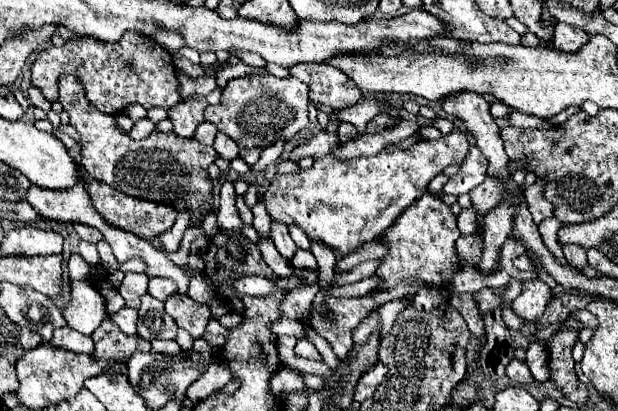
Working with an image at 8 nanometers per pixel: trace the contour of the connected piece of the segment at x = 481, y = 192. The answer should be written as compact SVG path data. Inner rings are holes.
M487 176L483 184L479 184L475 190L469 192L469 198L477 210L477 234L483 232L483 216L487 216L487 212L491 212L491 208L495 208L495 204L499 204L499 194L503 192L501 188L501 180L497 176Z

